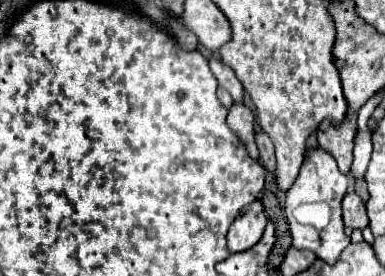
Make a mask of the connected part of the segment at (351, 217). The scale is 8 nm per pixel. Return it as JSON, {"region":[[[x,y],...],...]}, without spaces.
{"region":[[[350,191],[344,201],[342,201],[342,211],[344,211],[344,225],[350,229],[364,229],[368,227],[368,217],[366,217],[366,207],[362,199]]]}

